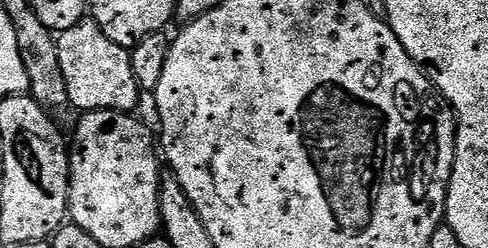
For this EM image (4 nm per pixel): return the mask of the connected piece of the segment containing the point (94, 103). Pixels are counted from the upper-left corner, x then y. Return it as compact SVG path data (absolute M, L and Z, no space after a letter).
M83 19L76 27L68 27L68 31L57 34L58 54L60 55L60 71L64 71L64 83L68 87L68 99L73 108L91 113L97 109L115 109L121 113L134 113L137 110L140 90L136 83L136 75L132 71L131 50L120 43L112 43L108 35L93 19Z

